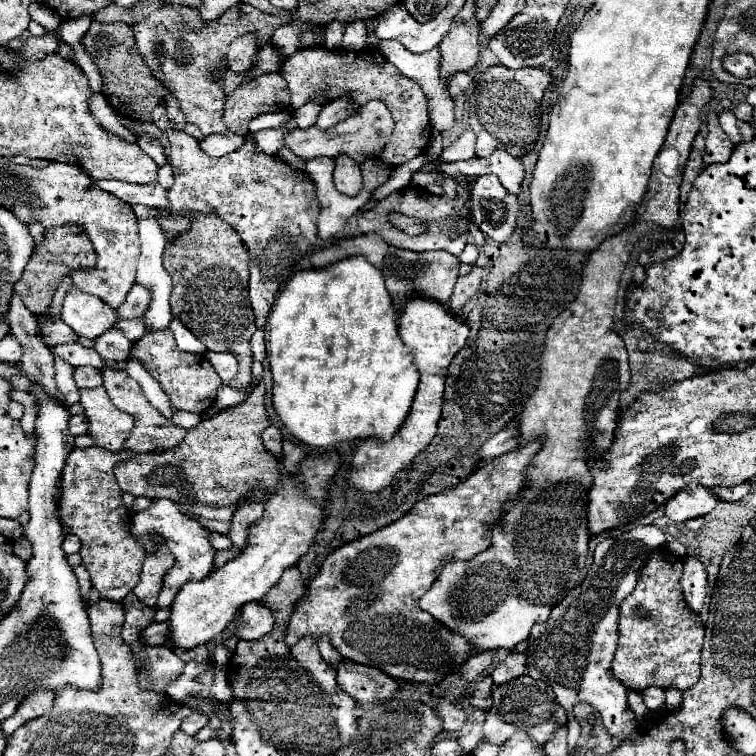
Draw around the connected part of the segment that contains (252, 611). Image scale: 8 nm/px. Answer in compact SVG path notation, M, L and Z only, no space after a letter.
M248 602L238 612L238 628L234 628L234 636L240 640L258 640L274 627L274 616L269 608Z

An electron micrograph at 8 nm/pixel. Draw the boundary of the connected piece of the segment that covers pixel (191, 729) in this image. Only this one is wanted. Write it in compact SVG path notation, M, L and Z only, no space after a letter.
M192 712L192 714L182 722L180 730L186 732L186 734L196 734L202 726L206 726L206 722L208 722L208 718L206 718L204 714L200 714L200 712Z

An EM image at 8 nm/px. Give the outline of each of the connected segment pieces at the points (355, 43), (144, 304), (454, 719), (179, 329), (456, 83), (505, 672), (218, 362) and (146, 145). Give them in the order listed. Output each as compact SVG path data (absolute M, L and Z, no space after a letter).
M354 20L346 24L342 48L346 50L364 50L368 46L368 36L366 36L366 24L364 20Z
M134 284L132 290L126 296L126 302L116 308L116 316L120 320L128 320L128 318L138 318L144 314L144 310L148 308L150 302L150 292L139 284Z
M438 698L438 708L436 710L438 710L438 716L442 718L448 732L462 728L462 724L466 720L466 712L462 708L454 706L448 698Z
M172 318L170 330L172 330L172 334L174 334L176 344L178 344L180 350L192 352L192 354L204 354L204 352L206 352L204 344L202 344L202 342L200 342L200 340L198 340L198 338L196 338L178 318Z
M456 74L452 80L450 80L450 84L448 84L448 94L454 98L454 96L458 96L458 94L462 94L464 90L468 90L470 86L474 84L474 78L470 76L470 74Z
M510 652L494 670L492 680L494 684L504 684L516 676L522 676L526 672L526 656L518 652Z
M206 352L206 358L212 362L212 366L220 374L223 383L228 384L238 374L238 364L236 364L236 360L230 354L212 354L212 352Z
M136 136L138 138L138 146L158 164L158 166L164 166L168 160L166 160L166 156L164 156L164 150L162 150L162 146L160 146L160 142L156 142L156 140L152 140L152 138L148 138L148 136Z

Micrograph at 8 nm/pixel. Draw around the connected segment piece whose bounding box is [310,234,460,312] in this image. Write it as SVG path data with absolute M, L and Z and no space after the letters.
M360 234L354 238L344 238L342 244L336 242L330 248L322 248L310 256L314 268L324 268L328 264L336 264L340 260L352 258L352 256L364 256L372 266L376 266L384 278L386 278L386 288L390 296L394 298L394 306L398 312L402 312L404 304L412 296L436 300L438 304L446 304L452 296L452 288L458 278L458 266L460 260L448 252L410 252L410 250L400 250L382 240L378 234Z

